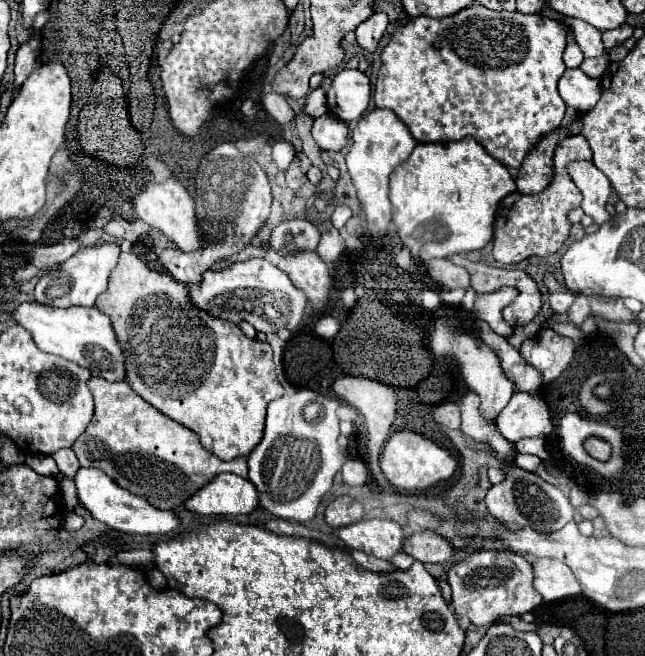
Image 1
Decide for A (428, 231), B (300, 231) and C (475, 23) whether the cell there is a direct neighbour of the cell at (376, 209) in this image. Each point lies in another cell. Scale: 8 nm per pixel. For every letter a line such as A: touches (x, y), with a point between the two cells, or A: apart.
A: touches (396, 167)
B: apart
C: touches (401, 121)

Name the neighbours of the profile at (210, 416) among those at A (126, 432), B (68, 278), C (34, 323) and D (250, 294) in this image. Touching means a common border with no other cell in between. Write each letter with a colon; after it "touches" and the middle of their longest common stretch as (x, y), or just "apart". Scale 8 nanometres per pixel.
A: touches (181, 425)
B: touches (108, 279)
C: touches (116, 338)
D: touches (208, 311)

